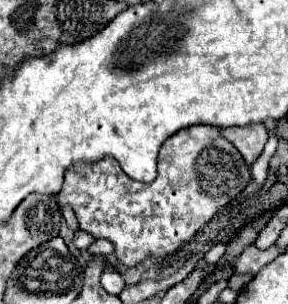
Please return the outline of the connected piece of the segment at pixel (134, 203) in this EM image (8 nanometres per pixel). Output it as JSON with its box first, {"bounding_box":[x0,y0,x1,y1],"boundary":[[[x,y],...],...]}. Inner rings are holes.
{"bounding_box":[57,125,251,267],"boundary":[[[193,125],[181,129],[177,135],[171,135],[161,145],[157,171],[159,175],[153,183],[137,183],[111,157],[105,157],[99,163],[91,165],[77,165],[65,175],[63,189],[57,195],[57,203],[69,205],[75,211],[79,229],[95,237],[109,239],[115,245],[115,257],[125,267],[135,267],[147,257],[165,257],[169,253],[175,253],[205,223],[209,223],[221,207],[235,201],[237,195],[241,195],[241,191],[251,181],[249,167],[241,153],[219,133],[217,127],[211,125]]]}

